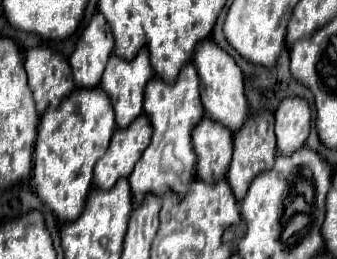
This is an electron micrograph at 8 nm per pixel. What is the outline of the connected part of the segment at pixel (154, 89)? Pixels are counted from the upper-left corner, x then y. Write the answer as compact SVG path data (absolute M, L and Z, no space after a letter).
M186 64L174 82L164 82L162 78L154 76L146 84L144 114L148 114L148 118L152 120L154 136L152 136L150 146L138 160L134 172L128 176L132 194L140 200L148 192L162 194L162 192L174 190L178 194L184 194L188 190L190 180L194 180L196 176L194 172L196 156L190 144L190 130L204 116L204 108L202 108L200 92L198 92L198 74L196 74L194 64Z

